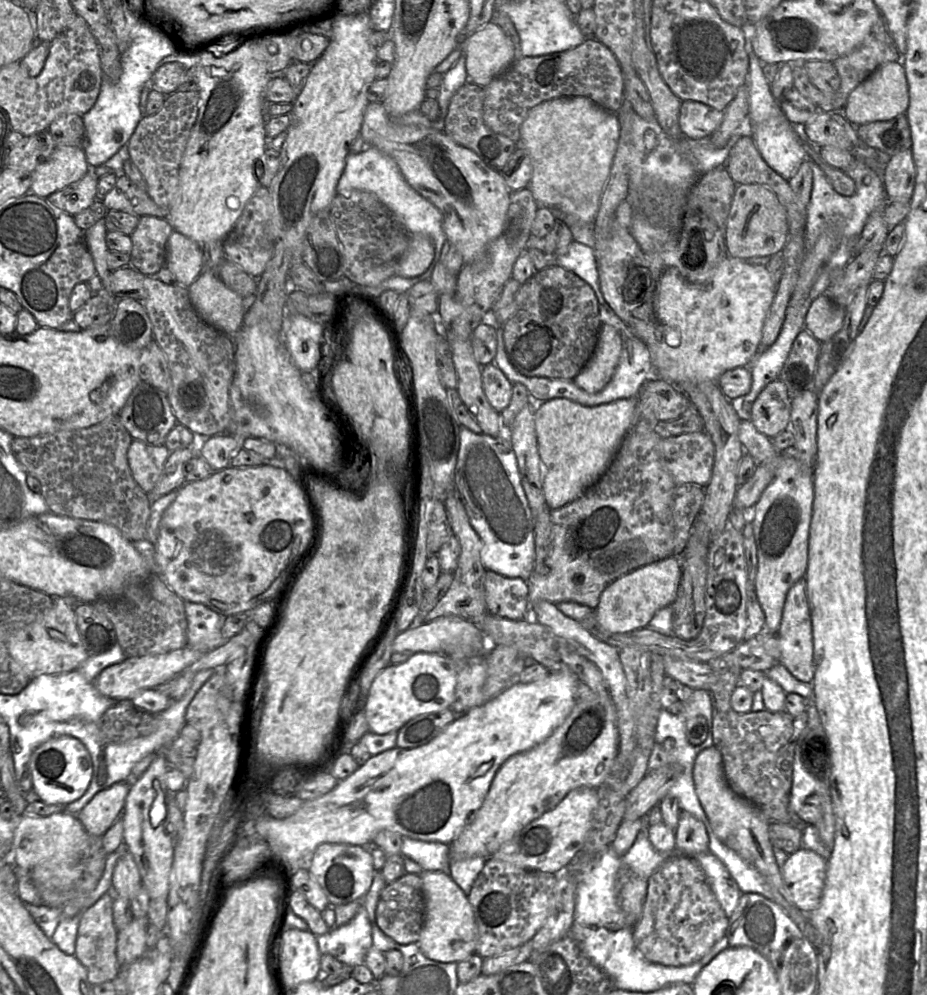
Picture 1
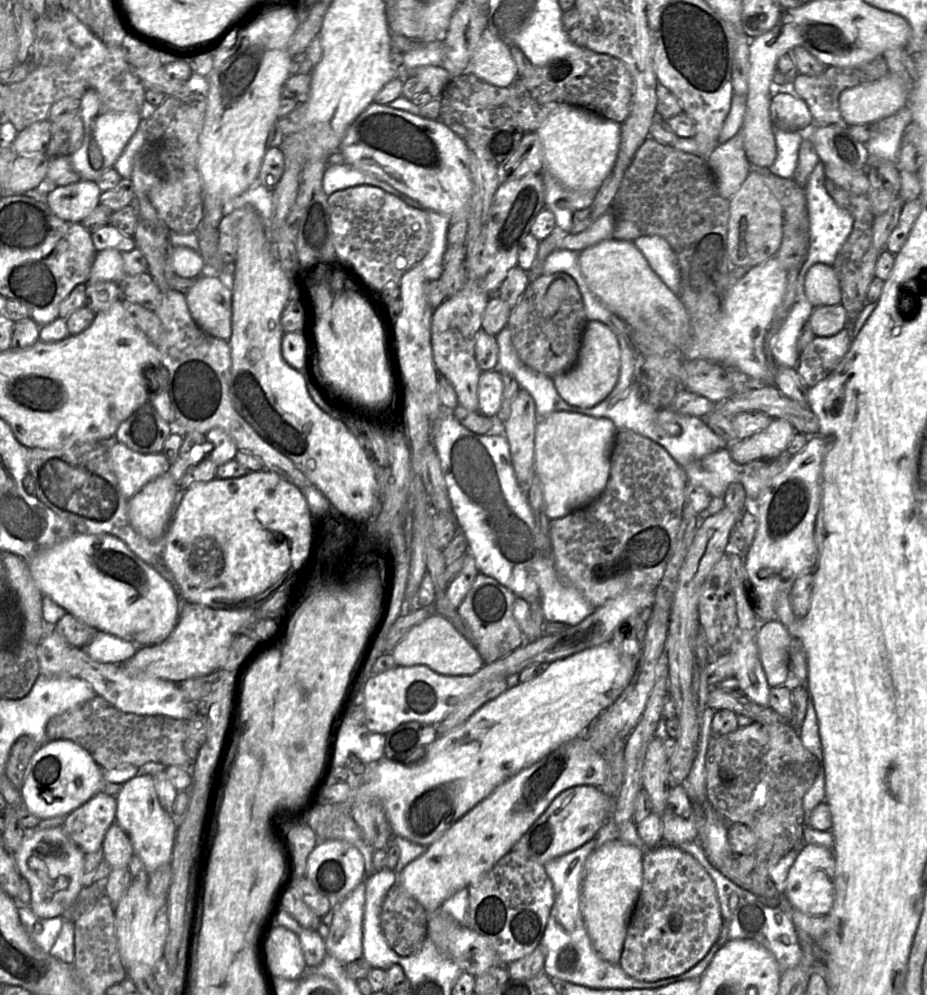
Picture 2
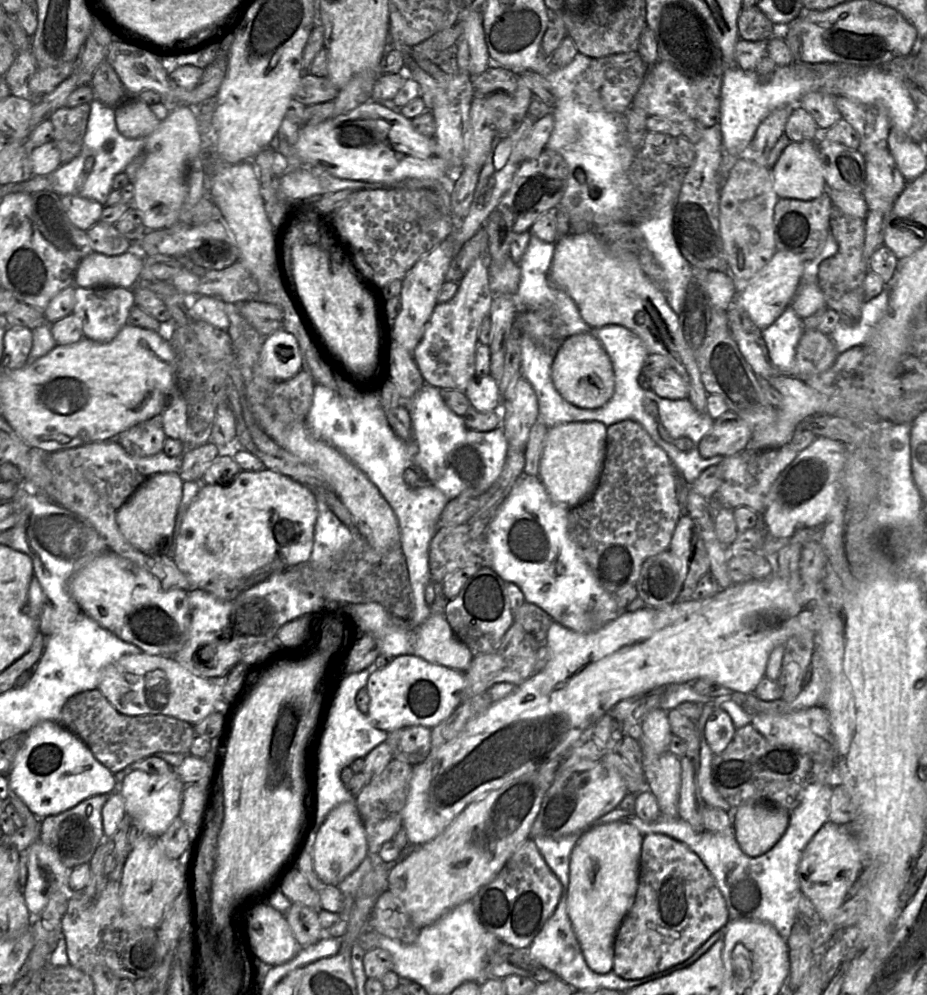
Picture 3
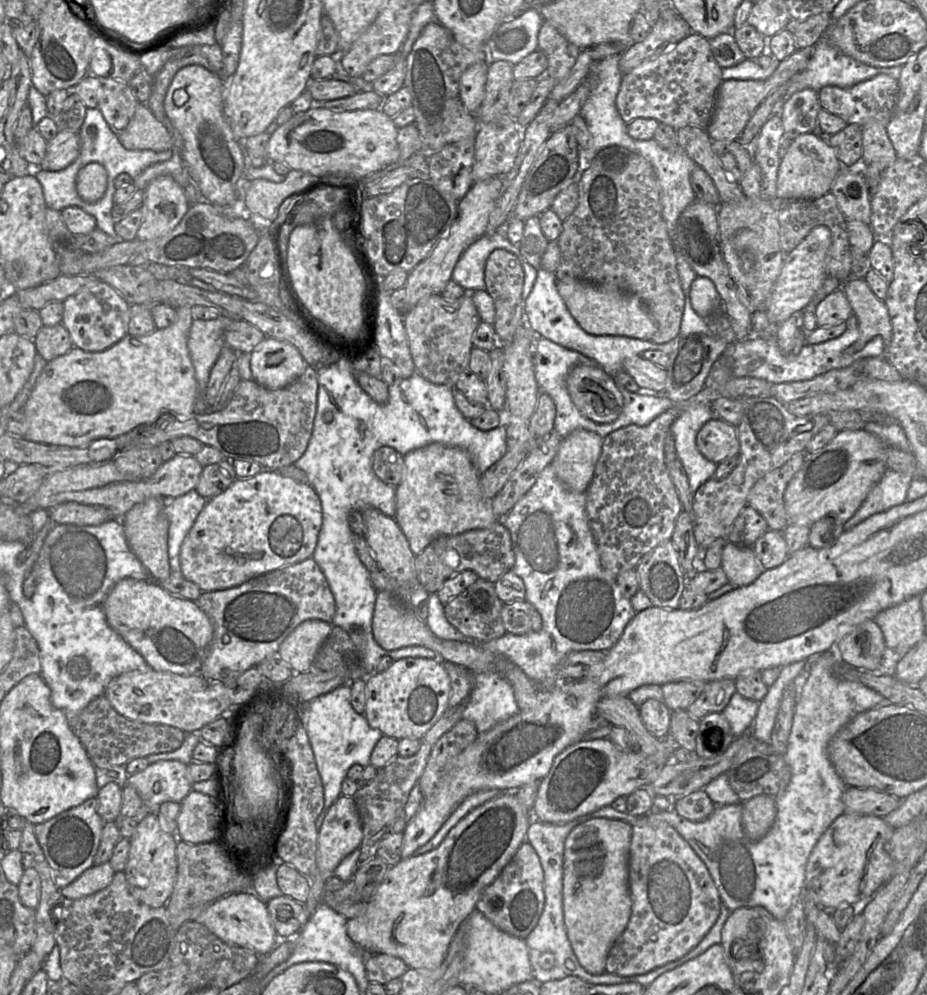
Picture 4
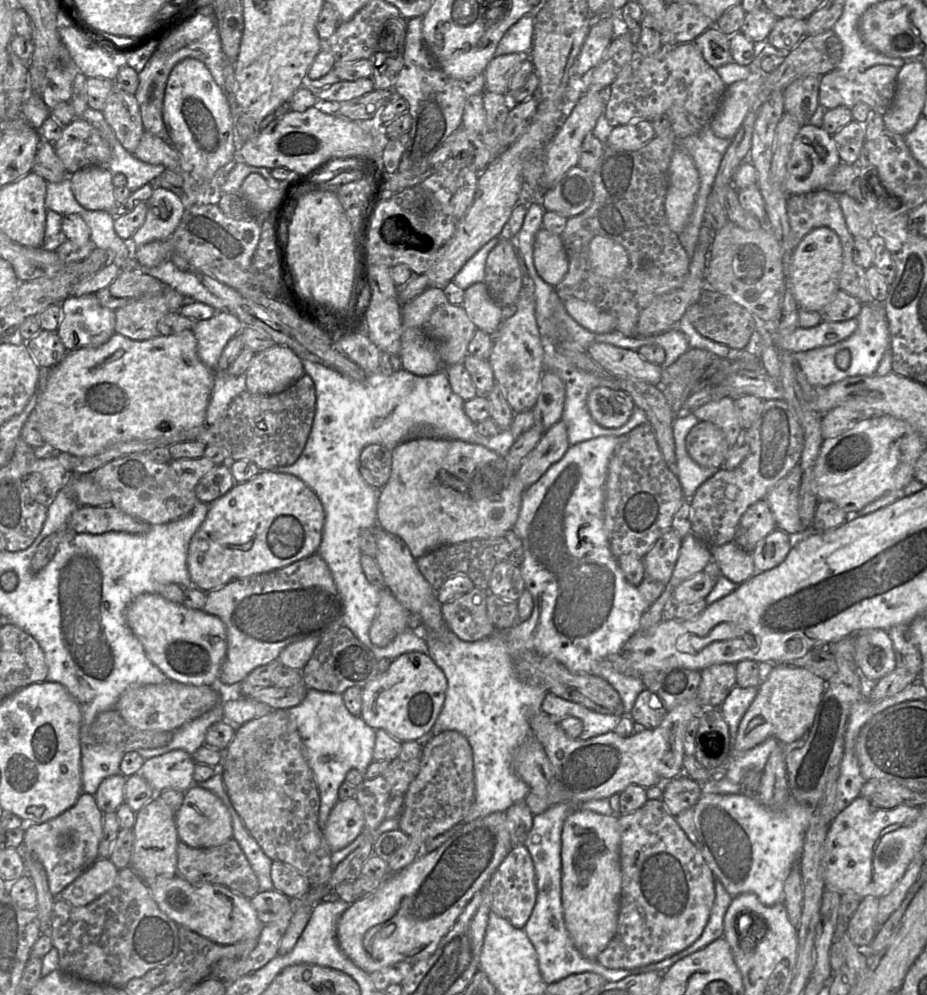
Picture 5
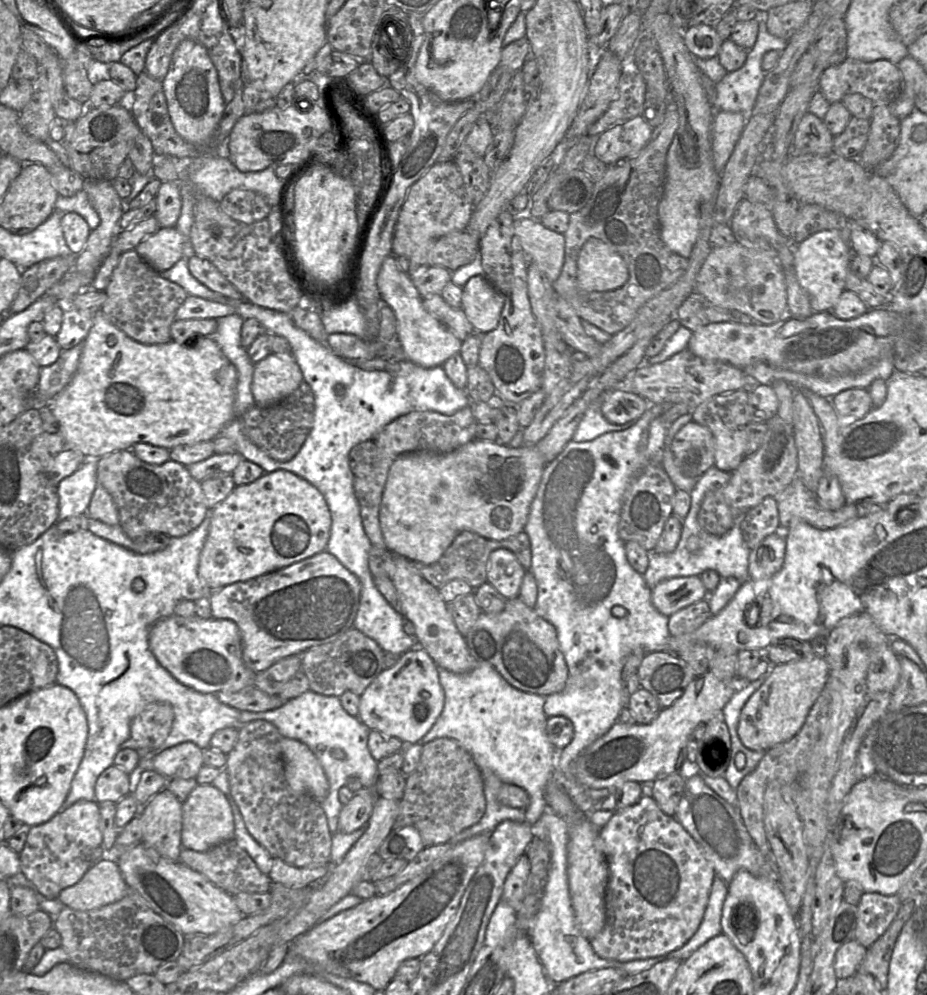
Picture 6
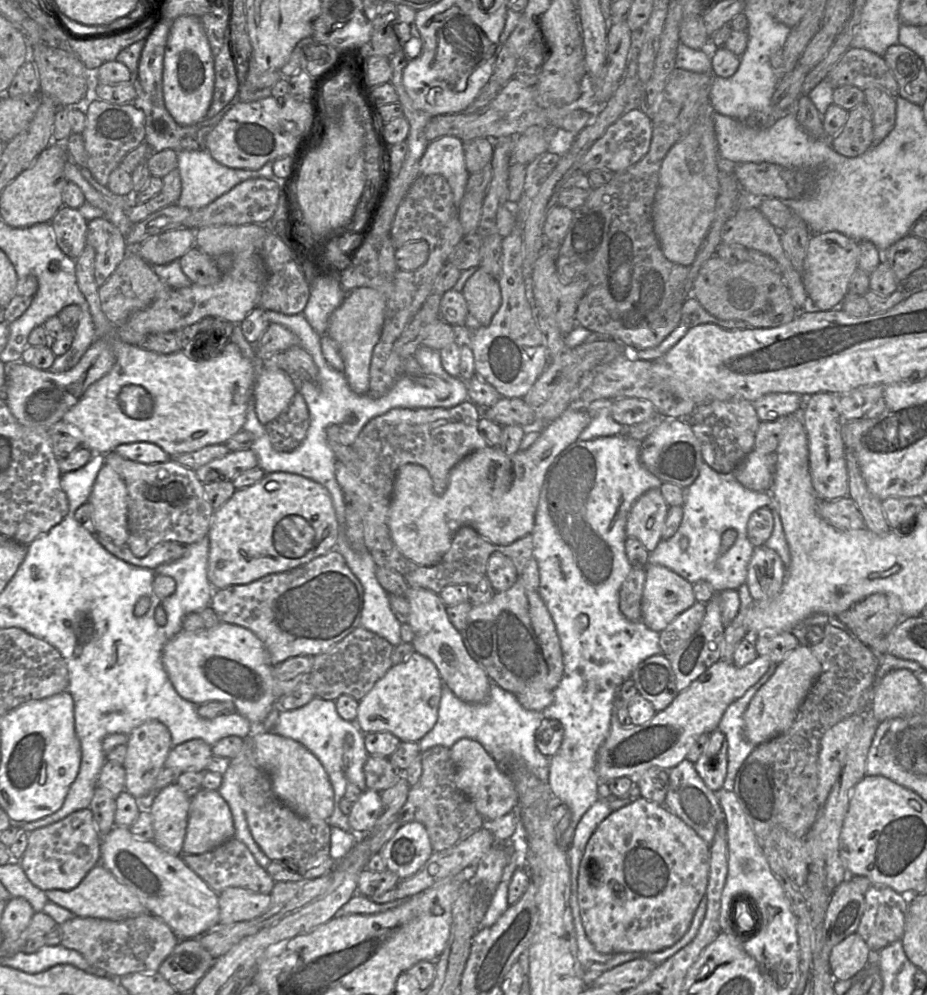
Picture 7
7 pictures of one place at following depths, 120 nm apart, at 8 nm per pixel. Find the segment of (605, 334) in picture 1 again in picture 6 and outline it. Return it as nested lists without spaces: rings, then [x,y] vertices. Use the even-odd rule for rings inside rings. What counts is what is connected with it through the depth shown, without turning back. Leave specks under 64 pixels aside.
[[[620,390],[606,391],[599,397],[602,397],[603,416],[609,422],[617,425],[637,421],[650,405],[641,396]]]

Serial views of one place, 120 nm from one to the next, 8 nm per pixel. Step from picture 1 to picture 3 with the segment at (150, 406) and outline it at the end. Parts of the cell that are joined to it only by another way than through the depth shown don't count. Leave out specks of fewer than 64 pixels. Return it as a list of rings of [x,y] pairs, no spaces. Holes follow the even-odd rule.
[[[158,420],[139,423],[119,434],[116,441],[134,457],[148,457],[162,452],[167,436]]]

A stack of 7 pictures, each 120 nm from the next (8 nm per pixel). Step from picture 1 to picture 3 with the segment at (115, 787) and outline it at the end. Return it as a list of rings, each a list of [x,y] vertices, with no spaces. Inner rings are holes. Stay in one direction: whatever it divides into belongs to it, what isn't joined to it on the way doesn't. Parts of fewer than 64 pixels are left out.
[[[109,795],[92,796],[75,807],[58,815],[48,816],[40,822],[40,840],[53,848],[60,856],[62,862],[74,869],[89,863],[105,837],[103,829],[102,809]]]

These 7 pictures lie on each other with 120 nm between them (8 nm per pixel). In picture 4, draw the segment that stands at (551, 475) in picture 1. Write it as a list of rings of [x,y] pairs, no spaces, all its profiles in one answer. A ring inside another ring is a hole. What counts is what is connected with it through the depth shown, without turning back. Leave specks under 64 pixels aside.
[[[583,429],[562,438],[551,464],[567,489],[577,493],[587,491],[601,455],[603,440],[598,434]]]

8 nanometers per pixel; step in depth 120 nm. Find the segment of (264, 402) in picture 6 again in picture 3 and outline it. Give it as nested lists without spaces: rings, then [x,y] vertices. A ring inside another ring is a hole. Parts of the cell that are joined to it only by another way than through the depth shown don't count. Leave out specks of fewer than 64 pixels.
[[[280,329],[265,337],[259,373],[273,381],[286,381],[304,369],[303,355],[294,335]]]

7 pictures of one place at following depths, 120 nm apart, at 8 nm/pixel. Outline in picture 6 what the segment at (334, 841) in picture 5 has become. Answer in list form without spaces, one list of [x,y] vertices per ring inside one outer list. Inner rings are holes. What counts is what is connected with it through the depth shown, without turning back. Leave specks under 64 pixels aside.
[[[364,787],[355,793],[346,805],[342,805],[338,817],[338,831],[352,833],[365,826],[374,808],[373,793]]]

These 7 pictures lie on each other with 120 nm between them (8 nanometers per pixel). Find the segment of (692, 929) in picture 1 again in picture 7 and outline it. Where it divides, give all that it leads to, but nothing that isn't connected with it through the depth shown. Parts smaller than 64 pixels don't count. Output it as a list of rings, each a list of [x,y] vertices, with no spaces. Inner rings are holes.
[[[638,797],[613,811],[588,841],[578,871],[581,922],[595,950],[602,954],[646,954],[675,944],[688,930],[706,893],[709,861],[709,845],[664,805]]]

